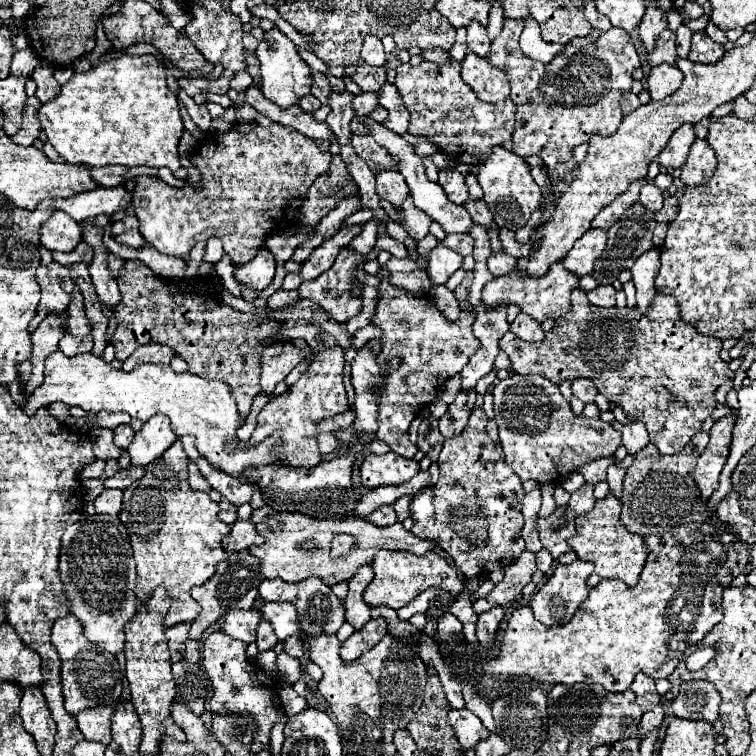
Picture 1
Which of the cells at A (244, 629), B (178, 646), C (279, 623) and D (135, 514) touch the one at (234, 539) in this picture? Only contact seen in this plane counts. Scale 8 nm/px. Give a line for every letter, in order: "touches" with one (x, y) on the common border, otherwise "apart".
A: apart
B: apart
C: apart
D: touches (223, 539)

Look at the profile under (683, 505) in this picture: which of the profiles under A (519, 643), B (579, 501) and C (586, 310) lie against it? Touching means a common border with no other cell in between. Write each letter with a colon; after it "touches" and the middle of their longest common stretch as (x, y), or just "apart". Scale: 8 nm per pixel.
A: touches (677, 527)
B: apart
C: touches (676, 452)

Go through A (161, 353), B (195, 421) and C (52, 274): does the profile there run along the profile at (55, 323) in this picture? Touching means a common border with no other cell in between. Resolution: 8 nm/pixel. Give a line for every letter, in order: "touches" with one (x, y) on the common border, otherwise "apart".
A: apart
B: touches (43, 373)
C: touches (46, 316)

